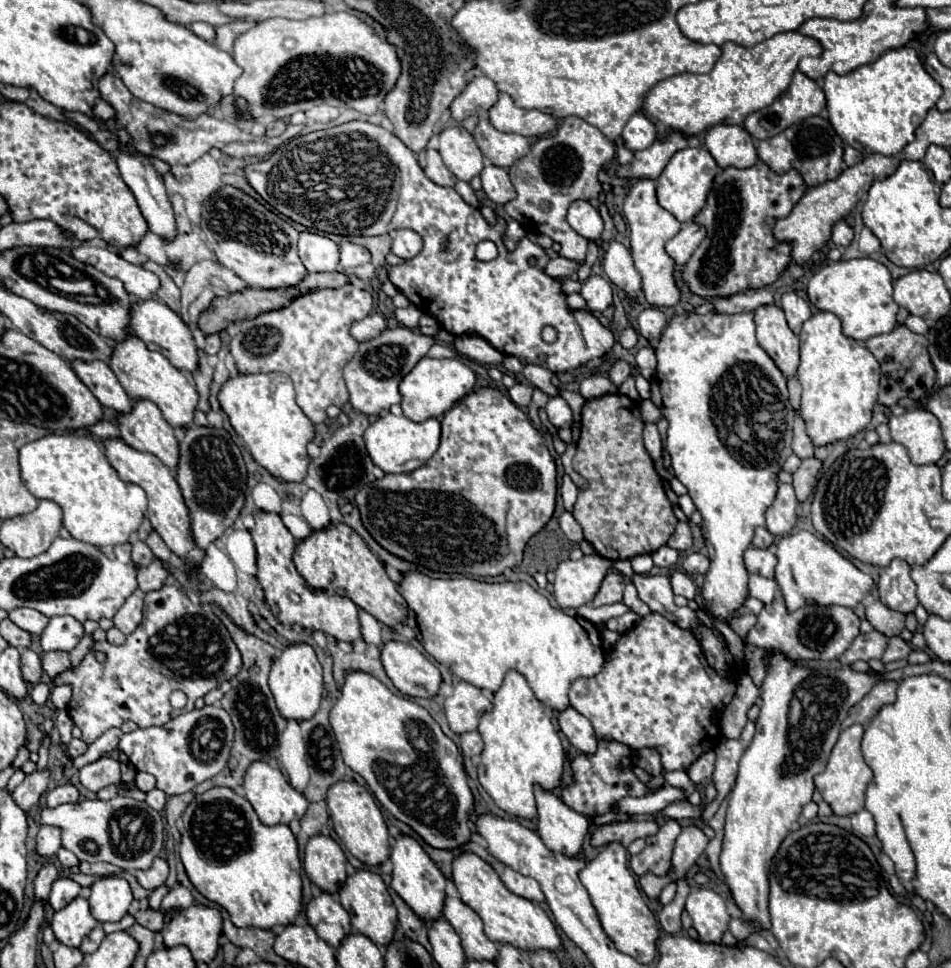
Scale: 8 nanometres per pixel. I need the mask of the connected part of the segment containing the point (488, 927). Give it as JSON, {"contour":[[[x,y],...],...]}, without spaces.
{"contour":[[[463,853],[453,861],[453,883],[461,893],[465,905],[469,905],[485,925],[485,935],[495,943],[509,943],[521,951],[561,951],[563,943],[561,937],[549,919],[549,915],[533,901],[513,895],[503,881],[499,879],[497,871],[485,863],[481,857],[473,853]]]}

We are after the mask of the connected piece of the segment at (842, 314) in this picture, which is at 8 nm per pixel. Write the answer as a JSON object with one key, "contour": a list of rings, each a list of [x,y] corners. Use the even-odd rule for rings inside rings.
{"contour":[[[849,259],[849,261],[835,261],[831,265],[821,267],[809,281],[807,295],[809,301],[819,311],[831,311],[841,319],[843,333],[855,341],[867,341],[875,335],[889,333],[897,325],[895,315],[901,305],[895,303],[893,293],[895,287],[887,267],[873,259]]]}

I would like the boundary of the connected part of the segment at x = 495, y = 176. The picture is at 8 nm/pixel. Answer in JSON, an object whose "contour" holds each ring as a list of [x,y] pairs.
{"contour":[[[487,163],[485,169],[481,171],[481,181],[483,181],[483,191],[493,203],[505,205],[511,199],[515,199],[515,187],[505,169]]]}

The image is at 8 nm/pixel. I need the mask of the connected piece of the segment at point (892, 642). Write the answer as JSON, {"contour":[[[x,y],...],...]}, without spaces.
{"contour":[[[891,637],[891,639],[889,639],[889,647],[887,647],[885,655],[883,655],[883,663],[897,661],[897,659],[907,659],[911,651],[913,651],[913,649],[911,649],[901,637]]]}

